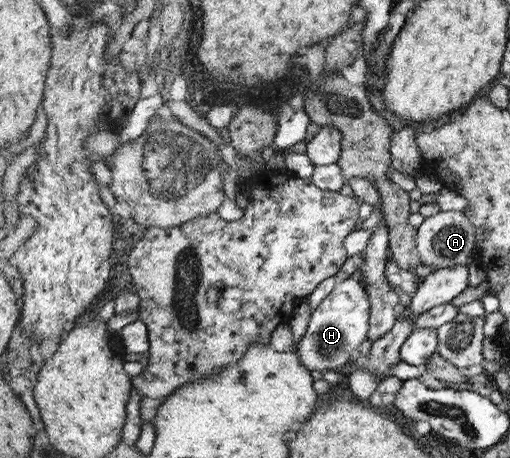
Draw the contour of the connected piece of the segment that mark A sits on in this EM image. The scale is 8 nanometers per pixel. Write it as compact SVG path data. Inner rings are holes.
M439 211L437 214L425 217L421 226L417 228L416 249L421 264L430 265L435 269L468 267L475 260L476 226L459 211Z

